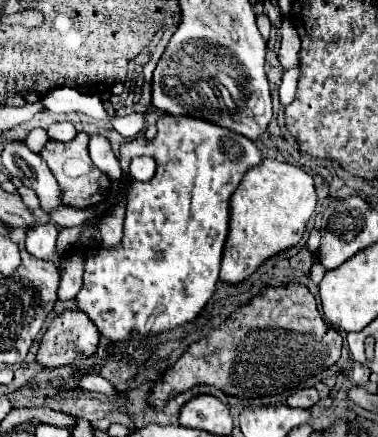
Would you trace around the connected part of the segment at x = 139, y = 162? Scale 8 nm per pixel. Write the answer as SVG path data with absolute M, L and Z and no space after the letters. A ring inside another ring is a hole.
M135 157L131 161L129 175L135 181L149 181L155 175L155 159L151 159L151 157Z

